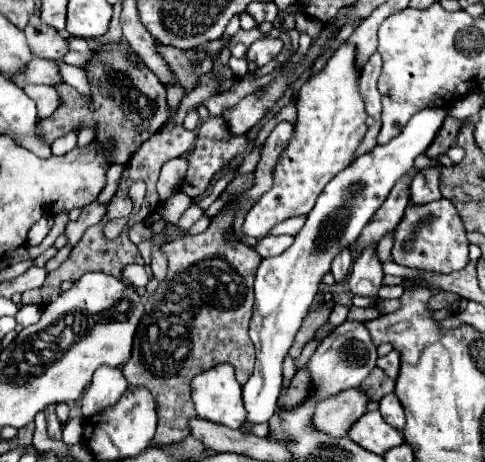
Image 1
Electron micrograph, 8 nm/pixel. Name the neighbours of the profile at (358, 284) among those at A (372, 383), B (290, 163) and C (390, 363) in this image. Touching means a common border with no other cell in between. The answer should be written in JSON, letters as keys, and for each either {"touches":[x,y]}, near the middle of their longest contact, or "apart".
{"A":"apart","B":"apart","C":"apart"}

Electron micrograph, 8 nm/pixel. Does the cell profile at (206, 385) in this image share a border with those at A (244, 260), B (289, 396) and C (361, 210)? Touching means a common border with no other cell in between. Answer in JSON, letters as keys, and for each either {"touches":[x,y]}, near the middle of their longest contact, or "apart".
{"A":{"touches":[206,369]},"B":"apart","C":{"touches":[243,403]}}

